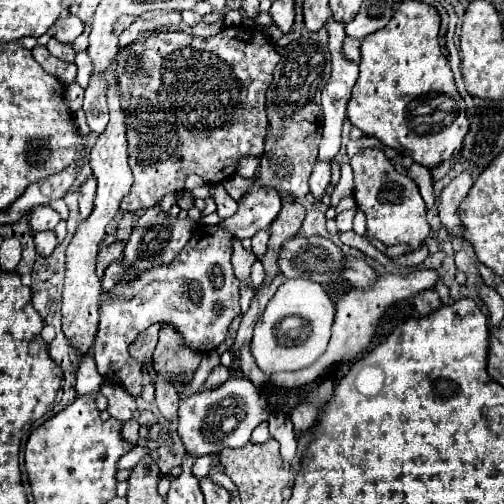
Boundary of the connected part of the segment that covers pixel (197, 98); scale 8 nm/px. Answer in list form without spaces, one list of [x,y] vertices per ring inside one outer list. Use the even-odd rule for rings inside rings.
[[[229,26],[223,28],[217,36],[211,38],[199,38],[193,34],[185,34],[185,32],[155,32],[145,40],[135,40],[131,46],[119,50],[117,54],[117,78],[119,78],[119,86],[123,92],[123,108],[127,114],[127,140],[129,140],[129,166],[133,170],[135,182],[131,192],[121,200],[121,210],[123,212],[137,212],[137,210],[145,210],[155,206],[157,202],[161,202],[167,194],[179,192],[185,188],[183,180],[187,174],[199,174],[207,184],[221,184],[227,178],[231,178],[237,172],[239,160],[241,156],[247,154],[261,154],[265,150],[265,138],[267,138],[267,128],[269,128],[269,120],[265,116],[265,90],[271,84],[273,78],[273,70],[279,62],[279,52],[275,42],[263,34],[263,30],[255,28],[255,26]]]

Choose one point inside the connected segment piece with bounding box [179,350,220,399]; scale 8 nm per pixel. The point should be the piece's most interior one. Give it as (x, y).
(210, 360)

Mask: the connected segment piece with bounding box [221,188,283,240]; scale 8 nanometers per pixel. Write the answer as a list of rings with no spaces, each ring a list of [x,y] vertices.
[[[253,188],[239,200],[239,210],[221,222],[235,238],[251,238],[259,230],[267,230],[281,212],[281,196],[275,188]]]

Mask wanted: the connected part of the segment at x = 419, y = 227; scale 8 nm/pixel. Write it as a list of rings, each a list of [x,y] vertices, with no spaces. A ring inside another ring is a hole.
[[[375,148],[355,154],[351,158],[351,166],[355,172],[355,202],[367,216],[369,234],[381,240],[385,246],[407,244],[411,248],[419,248],[429,234],[429,224],[425,220],[425,202],[417,184],[407,174],[397,172],[385,154]]]

